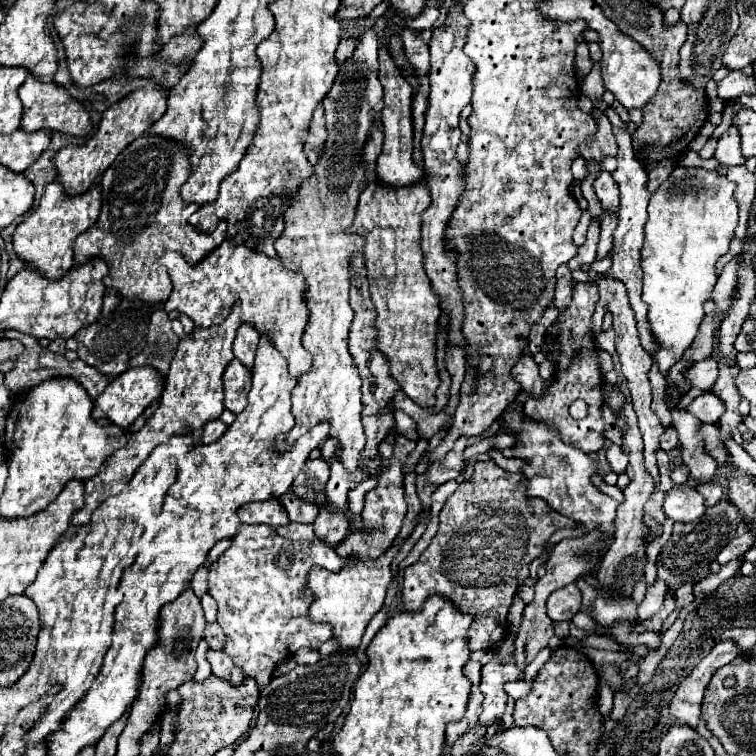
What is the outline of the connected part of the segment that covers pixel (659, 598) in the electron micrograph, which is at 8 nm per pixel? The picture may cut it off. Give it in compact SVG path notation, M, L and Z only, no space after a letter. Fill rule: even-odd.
M656 580L654 586L648 588L646 592L646 598L642 600L642 604L638 606L638 622L644 622L648 618L652 618L660 608L662 608L662 602L664 602L664 596L666 596L666 586L664 582Z

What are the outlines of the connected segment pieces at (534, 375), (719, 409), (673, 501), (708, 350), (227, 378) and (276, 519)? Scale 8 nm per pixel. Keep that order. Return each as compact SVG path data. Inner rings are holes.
M524 350L524 358L520 358L520 362L512 368L512 378L522 386L522 390L532 396L532 398L538 398L540 394L544 394L544 380L540 378L538 374L538 366L536 362L532 360L530 352Z
M706 392L694 398L688 406L688 412L692 412L696 418L700 418L706 424L716 424L724 414L724 410L726 410L724 402L714 392Z
M674 486L664 500L664 512L674 522L694 522L704 516L706 506L704 498L696 490L688 490L688 486Z
M706 316L700 326L700 334L696 336L696 342L692 344L692 350L688 350L688 358L704 358L704 354L712 354L714 328L716 328L716 324L714 324L712 316Z
M234 360L224 372L224 406L226 410L240 414L246 408L248 390L252 386L252 372L240 362Z
M278 500L248 502L240 506L238 516L240 516L240 522L246 522L246 524L258 524L258 522L264 522L270 526L288 524L288 516L284 514L284 508L280 506Z

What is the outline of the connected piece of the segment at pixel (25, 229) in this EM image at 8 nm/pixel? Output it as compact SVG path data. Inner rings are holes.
M50 182L44 188L44 194L40 198L40 204L32 210L30 216L26 216L24 222L18 224L14 232L14 250L16 254L26 262L38 268L48 278L60 278L64 272L68 272L74 264L74 240L80 232L88 230L92 222L96 222L102 206L102 194L100 184L90 186L84 194L70 196L64 192L62 184Z

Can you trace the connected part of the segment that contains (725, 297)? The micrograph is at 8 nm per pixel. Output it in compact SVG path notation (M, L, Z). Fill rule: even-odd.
M732 258L724 266L724 270L722 270L722 274L720 274L718 282L716 282L716 298L714 300L716 300L718 308L720 308L720 318L724 316L724 306L728 306L732 290L736 288L736 262L738 262L738 258Z

